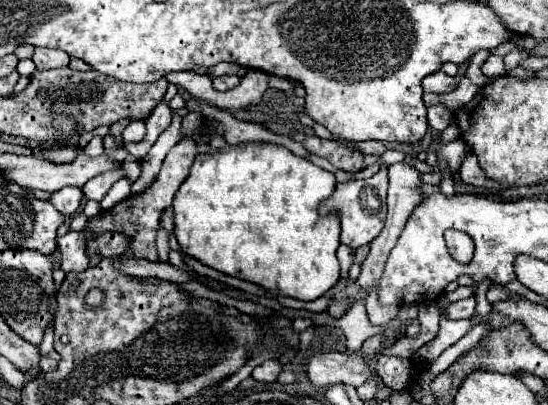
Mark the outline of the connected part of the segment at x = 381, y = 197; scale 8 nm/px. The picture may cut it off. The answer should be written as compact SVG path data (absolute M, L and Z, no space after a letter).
M386 166L372 178L364 180L348 180L336 186L336 192L330 200L326 200L320 208L322 214L330 210L340 210L340 224L342 224L342 244L350 248L360 248L364 244L370 244L382 230L384 218L386 218L386 190L388 190L388 176Z

